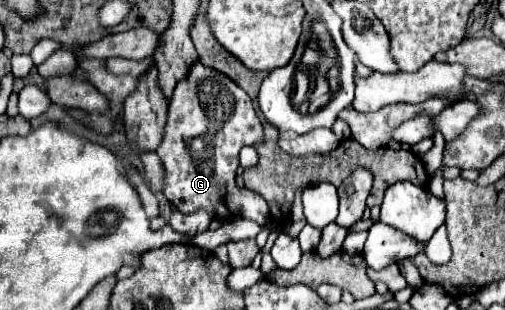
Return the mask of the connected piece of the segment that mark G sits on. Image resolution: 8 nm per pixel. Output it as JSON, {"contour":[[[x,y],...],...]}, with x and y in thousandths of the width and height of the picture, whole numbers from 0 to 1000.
{"contour":[[[388,197],[341,300],[329,435],[309,487],[329,545],[325,635],[368,694],[404,674],[436,713],[483,700],[511,726],[527,726],[535,706],[527,642],[503,616],[475,610],[463,584],[471,487],[483,468],[503,468],[519,448],[523,416],[491,300],[455,248]]]}

